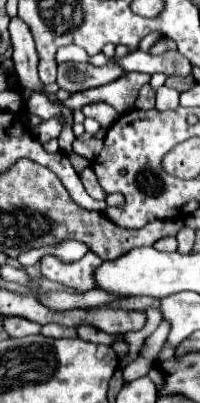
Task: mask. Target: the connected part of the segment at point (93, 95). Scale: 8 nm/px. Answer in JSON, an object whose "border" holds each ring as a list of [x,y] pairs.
{"border":[[[127,73],[127,75],[107,83],[107,85],[87,89],[81,93],[73,93],[65,101],[65,105],[69,109],[81,109],[83,105],[103,101],[103,103],[109,103],[119,113],[125,113],[125,111],[135,107],[137,93],[139,93],[141,85],[145,85],[149,79],[151,79],[151,75],[147,75],[147,73]]]}

